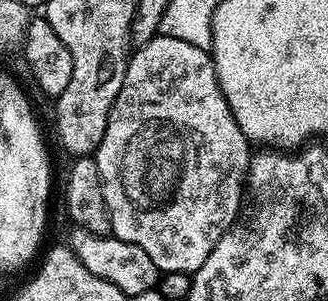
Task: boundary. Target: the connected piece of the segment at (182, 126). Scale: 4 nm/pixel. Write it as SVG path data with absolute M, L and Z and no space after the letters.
M157 36L151 43L134 48L128 63L125 64L123 87L119 87L119 95L115 95L115 103L109 108L107 131L96 151L97 166L103 183L103 199L107 203L107 211L111 215L112 236L123 239L127 243L135 243L135 247L143 247L147 251L151 263L155 263L158 274L188 273L192 275L207 263L207 255L215 251L215 243L221 236L233 228L238 220L237 212L242 212L243 198L247 193L249 176L249 158L251 142L239 131L239 123L235 123L235 115L231 115L231 107L219 87L219 79L215 75L213 59L208 49L200 49L191 43L183 43L183 39Z

